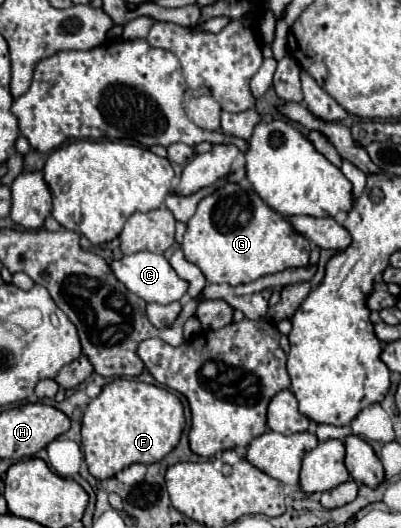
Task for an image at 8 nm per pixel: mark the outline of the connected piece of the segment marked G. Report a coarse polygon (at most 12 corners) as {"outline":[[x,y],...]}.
{"outline":[[255,191],[199,201],[181,249],[207,283],[307,265],[311,243]]}

